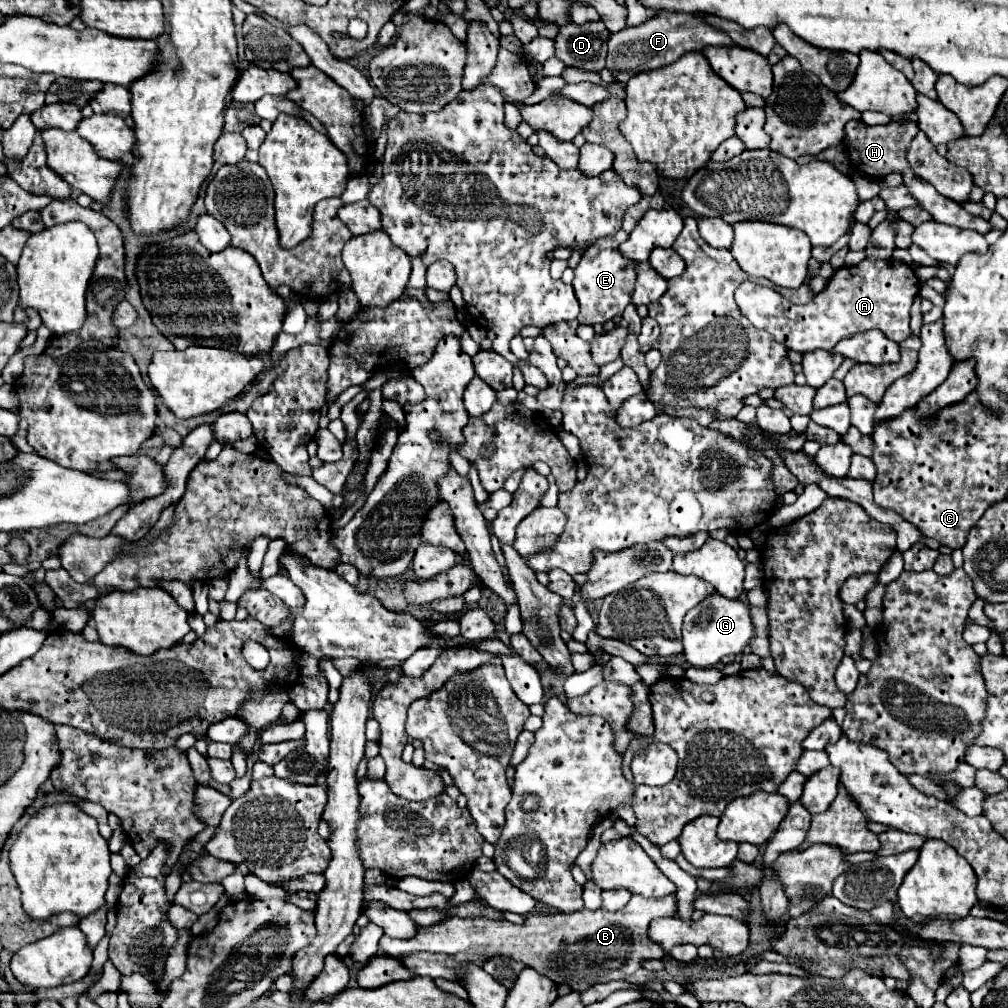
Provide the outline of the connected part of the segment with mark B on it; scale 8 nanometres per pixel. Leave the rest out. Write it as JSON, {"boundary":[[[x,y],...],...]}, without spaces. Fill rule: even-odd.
{"boundary":[[[634,895],[622,911],[606,909],[580,909],[572,915],[552,913],[552,915],[530,915],[524,923],[514,925],[502,919],[488,917],[452,917],[432,927],[422,927],[416,937],[408,941],[396,941],[392,937],[382,937],[380,947],[386,955],[396,957],[410,951],[428,953],[486,953],[488,957],[502,955],[536,969],[540,975],[556,981],[556,985],[568,985],[572,991],[582,993],[596,983],[606,983],[612,979],[628,979],[644,959],[664,959],[666,953],[658,943],[648,937],[648,927],[656,917],[674,917],[676,895],[662,899],[642,899]]]}

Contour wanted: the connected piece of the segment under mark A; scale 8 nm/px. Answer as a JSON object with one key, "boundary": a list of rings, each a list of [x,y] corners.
{"boundary":[[[866,257],[854,267],[834,271],[826,289],[806,305],[792,305],[774,289],[754,285],[752,281],[740,283],[734,297],[756,329],[768,331],[786,349],[806,353],[812,349],[830,351],[838,341],[870,329],[880,329],[896,343],[904,341],[910,337],[910,307],[918,291],[920,281],[910,265],[898,259]]]}

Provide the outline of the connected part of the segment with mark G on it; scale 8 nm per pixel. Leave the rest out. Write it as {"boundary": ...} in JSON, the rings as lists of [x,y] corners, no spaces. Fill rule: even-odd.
{"boundary":[[[714,593],[704,603],[696,605],[686,617],[682,627],[684,657],[692,667],[714,667],[724,655],[738,655],[754,637],[754,625],[750,621],[750,607],[744,601],[728,601]]]}

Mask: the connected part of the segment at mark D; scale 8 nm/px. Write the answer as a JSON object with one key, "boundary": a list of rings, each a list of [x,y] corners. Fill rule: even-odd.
{"boundary":[[[602,21],[564,25],[556,37],[556,57],[568,67],[602,71],[606,67],[610,31]]]}

